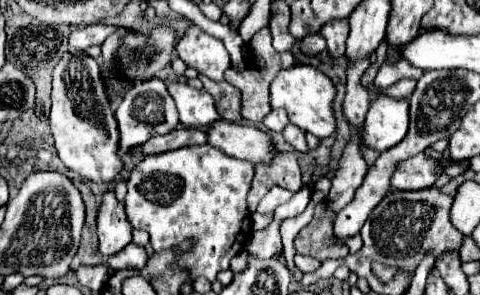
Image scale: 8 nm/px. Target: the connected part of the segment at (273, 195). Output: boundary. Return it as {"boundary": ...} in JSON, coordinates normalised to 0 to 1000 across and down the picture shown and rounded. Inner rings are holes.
{"boundary":[[[571,631],[571,637],[542,678],[542,692],[538,692],[538,719],[542,719],[542,725],[563,725],[563,719],[571,719],[583,692],[600,685],[604,671],[608,671],[608,651],[600,651],[596,637],[579,637],[579,631]]]}

